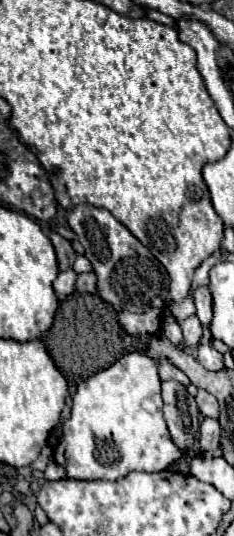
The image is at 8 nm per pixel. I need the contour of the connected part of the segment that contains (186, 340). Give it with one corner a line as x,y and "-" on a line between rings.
195,314
181,322
181,330
183,330
183,340
179,342
177,348
185,350
189,346
197,346
199,344
199,338
201,338
201,322
199,322
199,318

